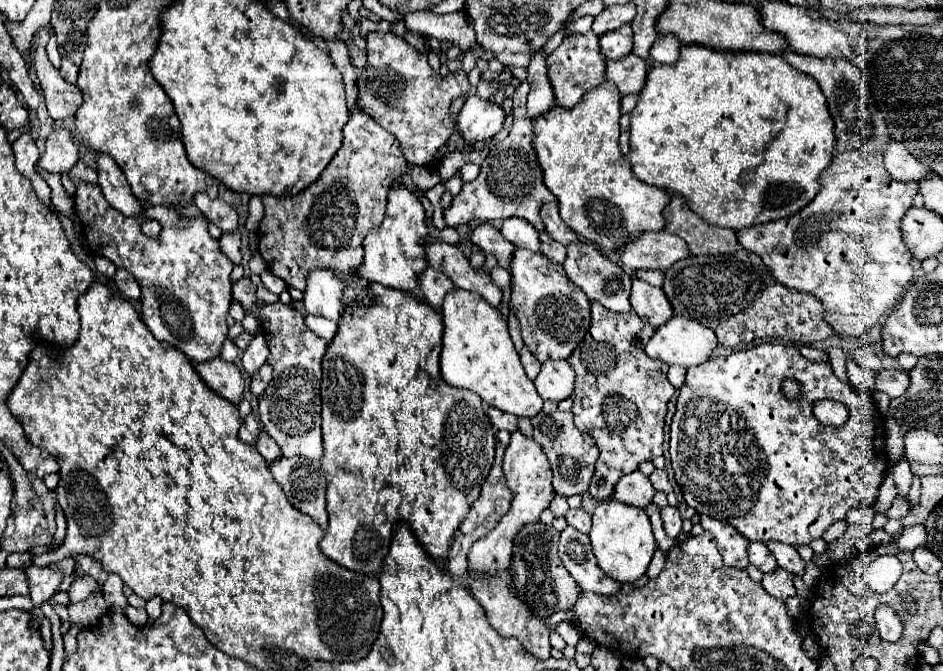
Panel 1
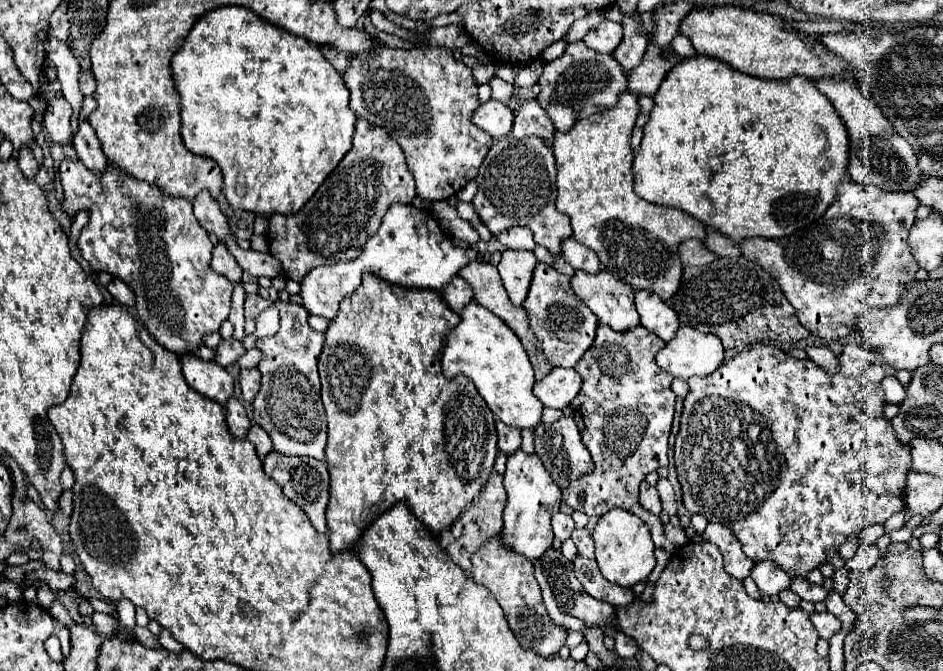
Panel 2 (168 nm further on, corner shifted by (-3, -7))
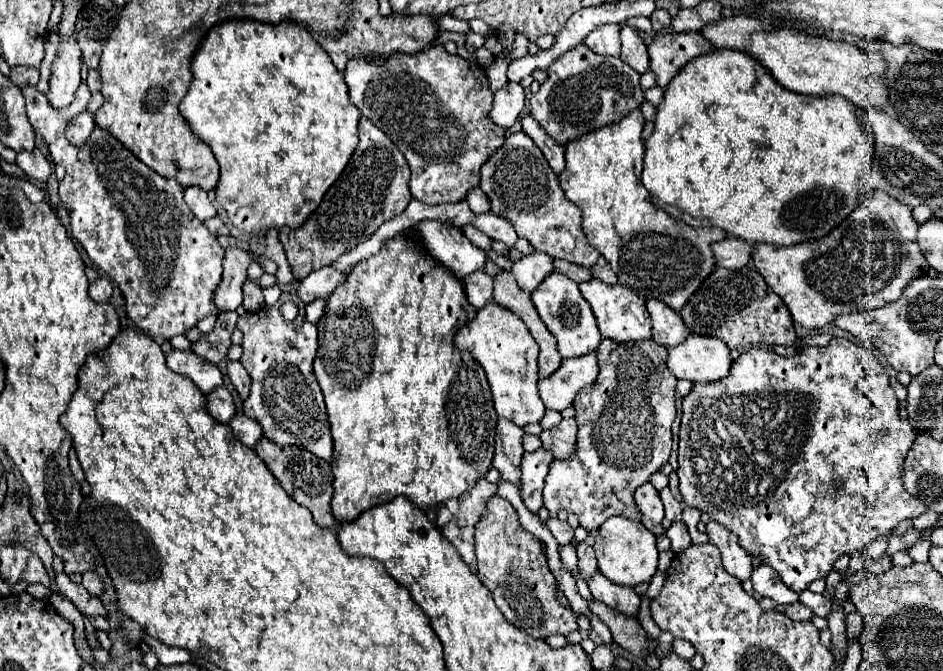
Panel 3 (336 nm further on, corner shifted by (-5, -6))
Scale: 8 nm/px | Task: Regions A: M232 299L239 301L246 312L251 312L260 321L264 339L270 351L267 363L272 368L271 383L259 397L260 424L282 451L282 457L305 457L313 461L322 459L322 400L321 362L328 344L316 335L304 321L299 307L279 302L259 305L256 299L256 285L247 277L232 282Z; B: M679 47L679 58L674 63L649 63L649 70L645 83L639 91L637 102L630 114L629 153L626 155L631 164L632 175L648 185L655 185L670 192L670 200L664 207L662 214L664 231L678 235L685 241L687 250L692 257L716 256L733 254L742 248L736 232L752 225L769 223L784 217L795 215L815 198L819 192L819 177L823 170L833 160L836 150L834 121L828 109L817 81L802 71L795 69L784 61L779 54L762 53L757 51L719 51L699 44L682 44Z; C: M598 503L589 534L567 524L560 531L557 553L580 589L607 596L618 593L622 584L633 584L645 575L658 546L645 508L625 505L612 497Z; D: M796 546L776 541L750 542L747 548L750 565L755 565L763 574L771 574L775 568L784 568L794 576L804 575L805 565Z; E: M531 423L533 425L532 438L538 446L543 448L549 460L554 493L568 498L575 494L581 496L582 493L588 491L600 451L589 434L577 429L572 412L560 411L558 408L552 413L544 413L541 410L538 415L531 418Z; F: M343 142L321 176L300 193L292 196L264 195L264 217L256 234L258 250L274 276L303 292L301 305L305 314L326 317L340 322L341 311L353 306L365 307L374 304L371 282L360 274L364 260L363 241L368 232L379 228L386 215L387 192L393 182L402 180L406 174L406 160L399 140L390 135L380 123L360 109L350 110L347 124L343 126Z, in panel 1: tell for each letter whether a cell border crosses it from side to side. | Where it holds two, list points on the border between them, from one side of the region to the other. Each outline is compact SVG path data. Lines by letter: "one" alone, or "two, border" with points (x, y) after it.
A: one
B: two, border (671, 193), (673, 191), (677, 192), (704, 220), (717, 226), (733, 228), (736, 231)
C: two, border (589, 534), (591, 552), (598, 566), (607, 575), (621, 584)
D: two, border (765, 542), (764, 545), (772, 553), (779, 566)
E: one
F: two, border (303, 292), (306, 277), (315, 268), (328, 268), (343, 286), (342, 310)

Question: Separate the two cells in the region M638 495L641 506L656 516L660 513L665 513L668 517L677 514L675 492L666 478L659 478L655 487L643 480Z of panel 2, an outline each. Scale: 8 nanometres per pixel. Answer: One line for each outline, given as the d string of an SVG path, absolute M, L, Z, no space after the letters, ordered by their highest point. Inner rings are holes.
M659 478L655 488L658 489L659 492L663 513L667 514L668 517L675 516L677 514L677 502L670 481L666 478Z
M643 480L642 483L640 483L638 495L641 506L648 512L656 516L663 513L658 489L654 486Z

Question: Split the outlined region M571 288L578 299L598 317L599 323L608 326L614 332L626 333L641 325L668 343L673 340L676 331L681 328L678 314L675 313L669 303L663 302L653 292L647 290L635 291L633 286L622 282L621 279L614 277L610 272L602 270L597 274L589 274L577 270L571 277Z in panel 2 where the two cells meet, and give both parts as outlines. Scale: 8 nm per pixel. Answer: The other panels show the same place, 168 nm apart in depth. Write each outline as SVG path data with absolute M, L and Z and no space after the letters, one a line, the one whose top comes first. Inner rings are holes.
M577 270L571 277L571 288L578 299L598 317L599 323L608 326L614 332L626 333L641 325L640 316L635 308L635 289L610 272L602 270L597 274L589 274Z
M635 291L635 308L640 316L641 326L656 334L664 342L671 342L676 331L681 328L678 314L669 303L663 302L653 292Z

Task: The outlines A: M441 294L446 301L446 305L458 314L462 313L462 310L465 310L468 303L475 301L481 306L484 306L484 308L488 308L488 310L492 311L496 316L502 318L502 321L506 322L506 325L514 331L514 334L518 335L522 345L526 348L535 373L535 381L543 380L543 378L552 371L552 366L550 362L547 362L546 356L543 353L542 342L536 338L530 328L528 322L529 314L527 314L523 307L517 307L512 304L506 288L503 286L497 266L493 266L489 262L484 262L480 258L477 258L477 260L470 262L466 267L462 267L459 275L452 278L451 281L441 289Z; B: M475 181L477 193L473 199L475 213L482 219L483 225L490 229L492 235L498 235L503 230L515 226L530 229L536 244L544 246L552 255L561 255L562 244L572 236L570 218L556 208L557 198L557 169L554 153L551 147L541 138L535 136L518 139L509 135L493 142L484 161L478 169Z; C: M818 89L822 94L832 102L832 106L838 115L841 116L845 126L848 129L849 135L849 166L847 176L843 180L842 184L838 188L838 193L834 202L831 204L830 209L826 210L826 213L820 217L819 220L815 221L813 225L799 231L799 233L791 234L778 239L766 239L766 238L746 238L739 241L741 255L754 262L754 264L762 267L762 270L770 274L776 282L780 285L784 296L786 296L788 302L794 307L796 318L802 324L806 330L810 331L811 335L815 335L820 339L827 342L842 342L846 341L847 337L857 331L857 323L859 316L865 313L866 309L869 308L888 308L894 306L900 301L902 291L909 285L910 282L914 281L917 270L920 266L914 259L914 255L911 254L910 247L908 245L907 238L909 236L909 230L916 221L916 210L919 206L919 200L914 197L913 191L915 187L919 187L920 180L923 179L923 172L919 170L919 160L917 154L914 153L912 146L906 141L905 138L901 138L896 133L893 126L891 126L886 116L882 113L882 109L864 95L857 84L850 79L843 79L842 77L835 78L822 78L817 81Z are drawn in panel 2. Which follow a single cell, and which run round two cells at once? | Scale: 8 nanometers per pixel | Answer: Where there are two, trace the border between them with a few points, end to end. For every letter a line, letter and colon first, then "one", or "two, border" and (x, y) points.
A: two, border (458, 275), (471, 287), (474, 300)
B: one
C: two, border (847, 176), (854, 181), (870, 183), (886, 190), (912, 192)

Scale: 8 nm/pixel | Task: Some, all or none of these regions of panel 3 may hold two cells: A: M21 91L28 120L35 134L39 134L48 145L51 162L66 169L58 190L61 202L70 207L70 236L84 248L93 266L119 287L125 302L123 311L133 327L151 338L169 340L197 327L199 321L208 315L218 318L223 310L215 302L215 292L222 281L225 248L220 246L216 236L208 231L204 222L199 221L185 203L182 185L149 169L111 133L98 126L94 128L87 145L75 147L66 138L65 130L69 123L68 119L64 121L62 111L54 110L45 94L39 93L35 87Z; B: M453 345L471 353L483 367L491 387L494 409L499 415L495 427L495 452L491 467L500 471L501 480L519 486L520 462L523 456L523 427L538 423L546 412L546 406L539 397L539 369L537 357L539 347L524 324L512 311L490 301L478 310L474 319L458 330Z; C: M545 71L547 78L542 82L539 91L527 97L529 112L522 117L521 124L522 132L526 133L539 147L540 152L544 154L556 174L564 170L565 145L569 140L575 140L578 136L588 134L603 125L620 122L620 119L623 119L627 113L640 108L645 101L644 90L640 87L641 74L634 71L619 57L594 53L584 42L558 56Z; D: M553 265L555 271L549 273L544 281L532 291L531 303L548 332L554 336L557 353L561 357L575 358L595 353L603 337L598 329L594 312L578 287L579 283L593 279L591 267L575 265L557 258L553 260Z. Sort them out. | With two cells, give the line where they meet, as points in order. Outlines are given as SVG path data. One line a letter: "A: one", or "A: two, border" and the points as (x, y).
A: one
B: two, border (499, 418), (502, 417), (510, 420), (522, 427)
C: two, border (528, 112), (556, 141), (564, 146)
D: two, border (555, 270), (562, 272), (577, 284)

